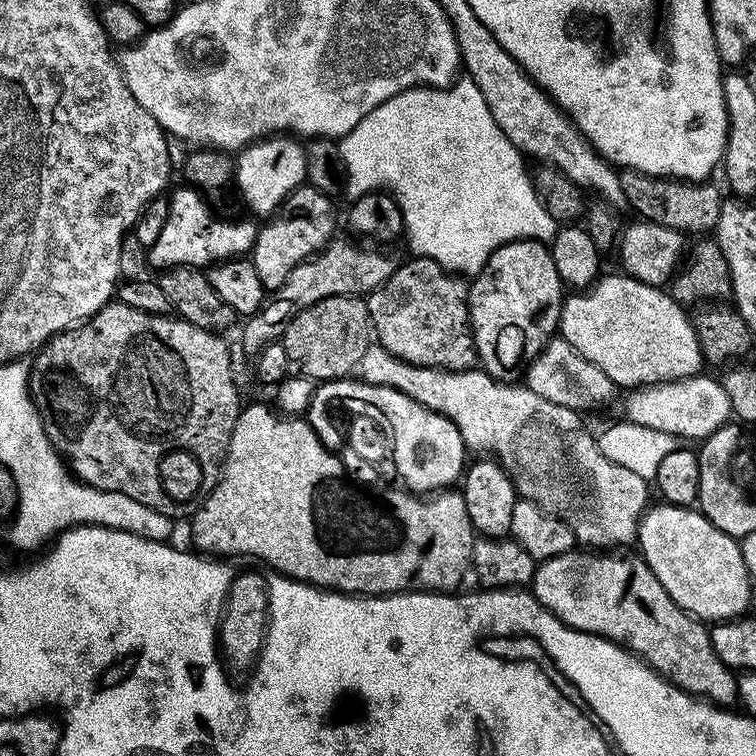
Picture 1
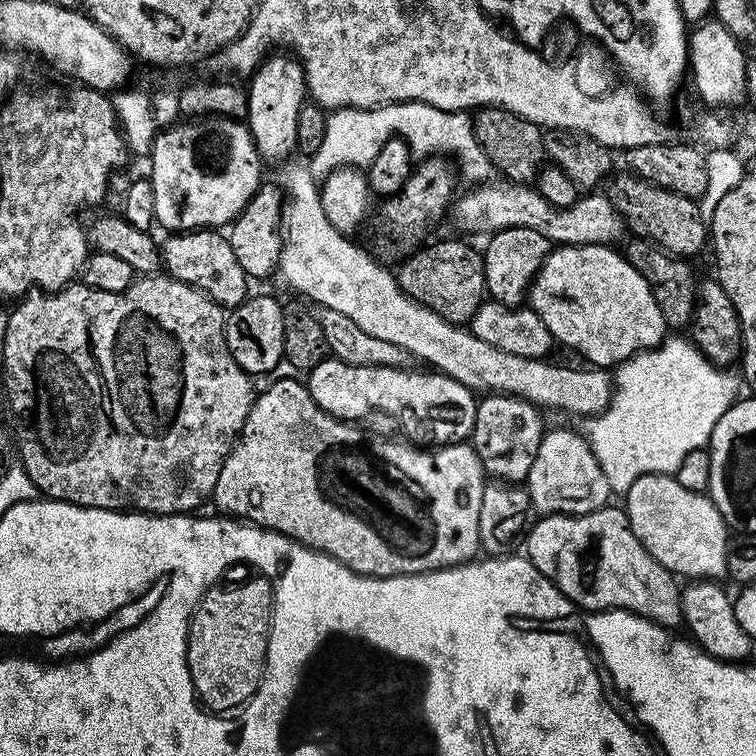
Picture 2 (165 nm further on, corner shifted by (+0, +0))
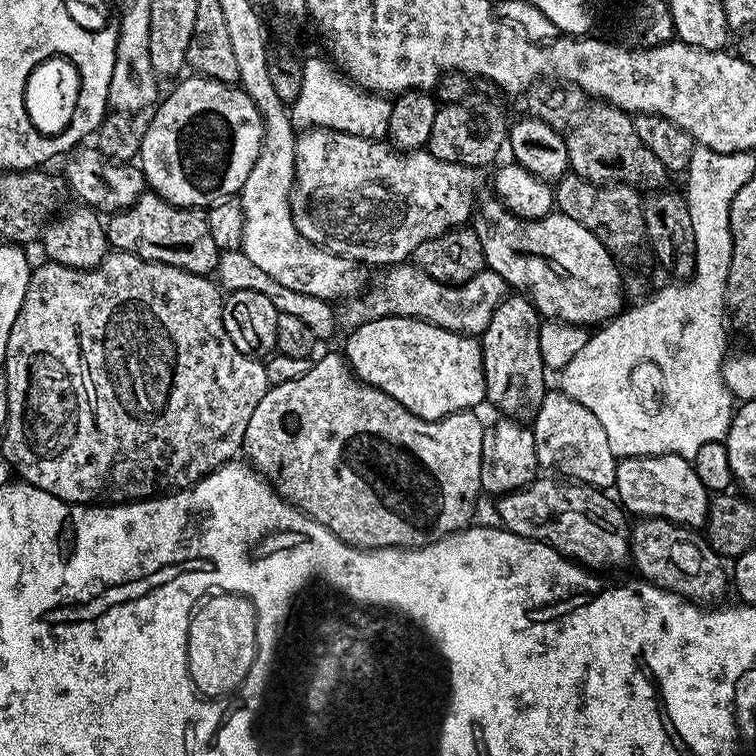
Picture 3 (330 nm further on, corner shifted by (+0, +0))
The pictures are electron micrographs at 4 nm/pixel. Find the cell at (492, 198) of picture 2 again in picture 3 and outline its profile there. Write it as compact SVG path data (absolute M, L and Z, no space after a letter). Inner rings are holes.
M329 128L301 131L296 138L296 183L292 185L290 203L294 226L302 238L365 265L391 266L405 263L422 242L467 225L473 219L478 204L478 172L461 164L442 162L426 150L401 152L393 150L387 143L380 143L384 142Z

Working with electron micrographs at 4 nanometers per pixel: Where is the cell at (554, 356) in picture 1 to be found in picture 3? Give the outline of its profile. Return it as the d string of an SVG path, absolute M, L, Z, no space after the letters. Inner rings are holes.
M412 262L385 267L383 272L384 276L377 278L376 285L367 289L368 296L361 295L345 303L348 305L344 312L342 308L338 316L341 325L348 324L349 329L354 329L379 316L413 316L415 320L425 320L451 332L479 337L486 326L490 326L496 307L510 292L508 284L499 274L487 270L479 272L464 284L443 284L441 280L430 278L426 270L417 268Z

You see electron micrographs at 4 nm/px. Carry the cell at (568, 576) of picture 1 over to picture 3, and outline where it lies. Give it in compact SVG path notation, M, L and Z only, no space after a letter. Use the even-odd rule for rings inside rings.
M537 478L517 492L505 492L495 501L499 523L522 538L543 540L588 570L627 565L630 560L630 520L623 507L607 491L590 484L555 479Z

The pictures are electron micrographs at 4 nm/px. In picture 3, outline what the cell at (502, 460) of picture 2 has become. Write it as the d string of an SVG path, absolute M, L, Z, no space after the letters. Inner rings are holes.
M509 294L496 307L490 326L486 326L479 337L487 403L500 411L497 413L521 422L535 421L546 391L546 369L542 362L542 346L538 342L541 323L540 313L527 296Z

